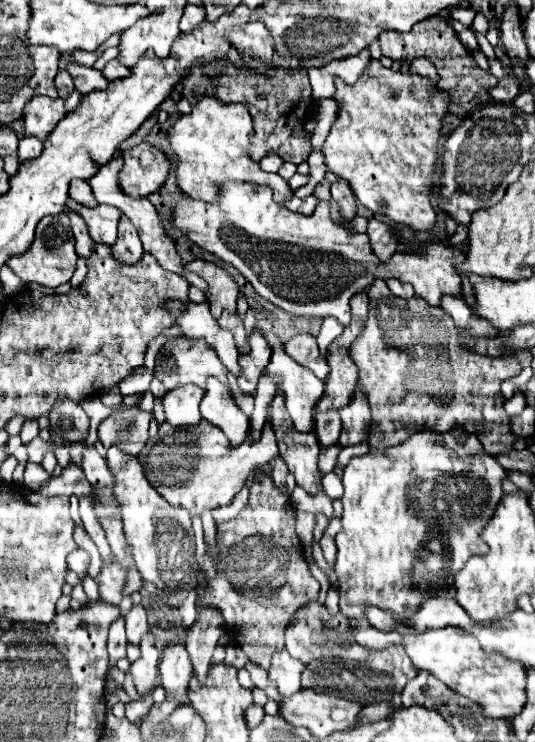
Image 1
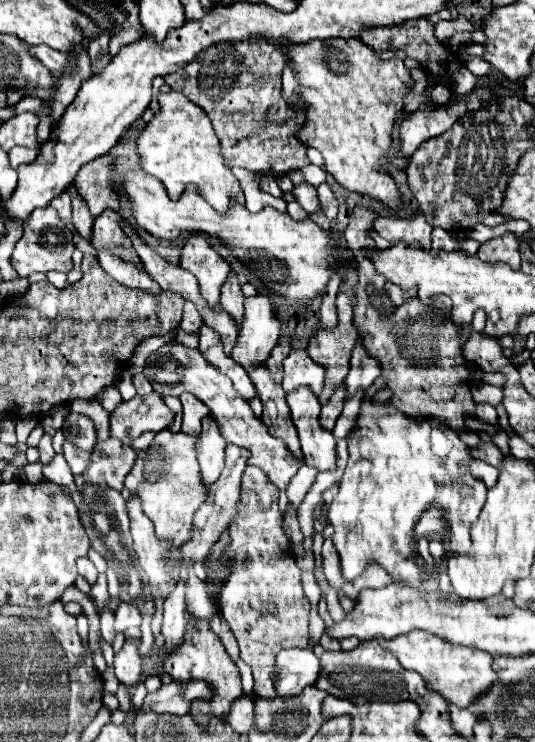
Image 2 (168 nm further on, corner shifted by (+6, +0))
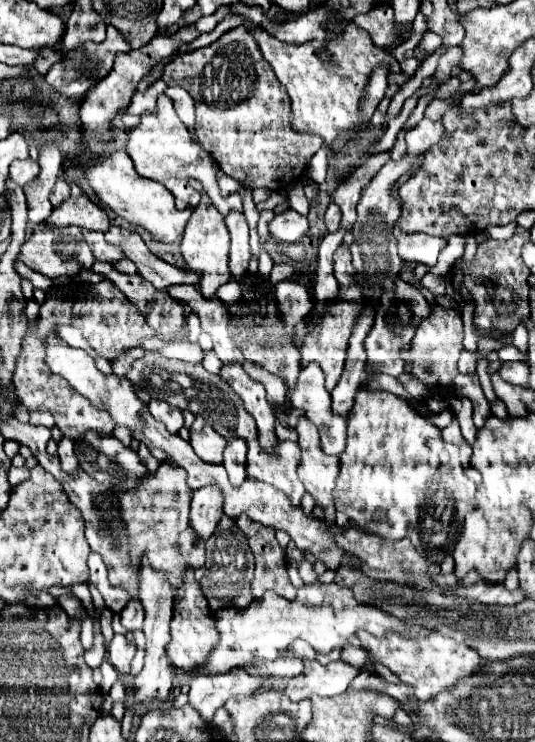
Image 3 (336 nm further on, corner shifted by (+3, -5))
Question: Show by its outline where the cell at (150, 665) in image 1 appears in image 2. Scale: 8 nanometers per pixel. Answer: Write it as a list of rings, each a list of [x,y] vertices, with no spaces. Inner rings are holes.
[[[125,638],[123,648],[115,654],[115,674],[121,684],[125,686],[135,686],[143,678],[143,666],[141,666],[141,656],[137,654],[137,638]]]

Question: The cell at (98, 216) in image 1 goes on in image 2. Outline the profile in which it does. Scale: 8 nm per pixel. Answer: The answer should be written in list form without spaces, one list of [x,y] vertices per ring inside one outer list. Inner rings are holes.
[[[107,210],[107,212],[103,212],[103,216],[97,216],[95,218],[91,244],[97,250],[107,250],[107,252],[115,250],[115,254],[119,258],[123,258],[125,262],[133,262],[135,266],[141,268],[141,260],[139,260],[135,248],[129,244],[127,234],[121,228],[119,212]]]

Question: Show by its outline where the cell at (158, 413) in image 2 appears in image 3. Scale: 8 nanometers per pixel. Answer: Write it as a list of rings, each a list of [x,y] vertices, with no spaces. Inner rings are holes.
[[[152,399],[152,401],[154,401],[154,417],[158,417],[168,427],[172,427],[172,433],[178,433],[178,429],[184,425],[182,411],[168,405],[164,399]]]

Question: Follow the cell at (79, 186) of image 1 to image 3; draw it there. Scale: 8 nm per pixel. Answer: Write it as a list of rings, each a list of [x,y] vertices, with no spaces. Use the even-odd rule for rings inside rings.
[[[82,229],[82,235],[84,235],[84,239],[88,241],[88,245],[90,245],[94,257],[96,257],[98,261],[116,263],[116,261],[124,259],[124,253],[122,253],[122,251],[114,249],[112,245],[108,245],[108,243],[104,241],[104,233],[90,233],[90,231]]]

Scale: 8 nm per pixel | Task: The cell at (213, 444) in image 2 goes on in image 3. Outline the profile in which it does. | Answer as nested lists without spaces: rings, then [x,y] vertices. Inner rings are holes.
[[[218,485],[202,487],[194,491],[192,509],[190,509],[190,525],[202,539],[208,539],[214,533],[220,517],[224,515],[222,505],[224,505],[224,497]]]

